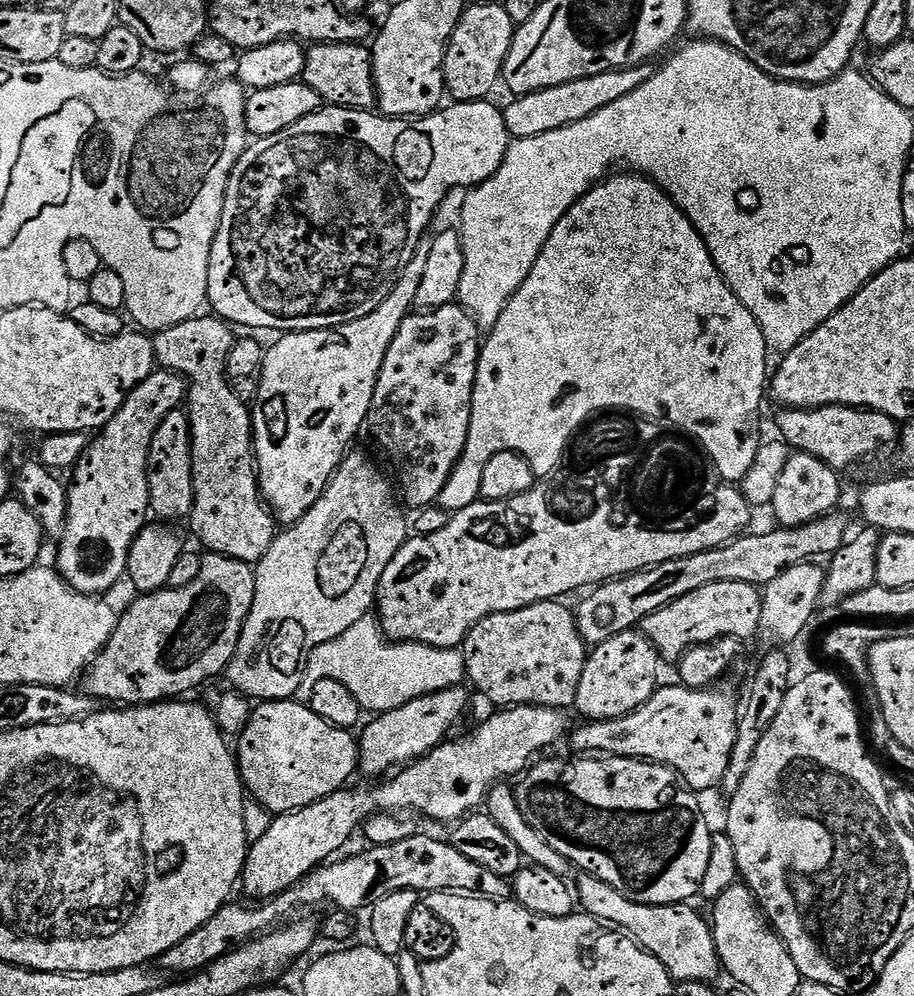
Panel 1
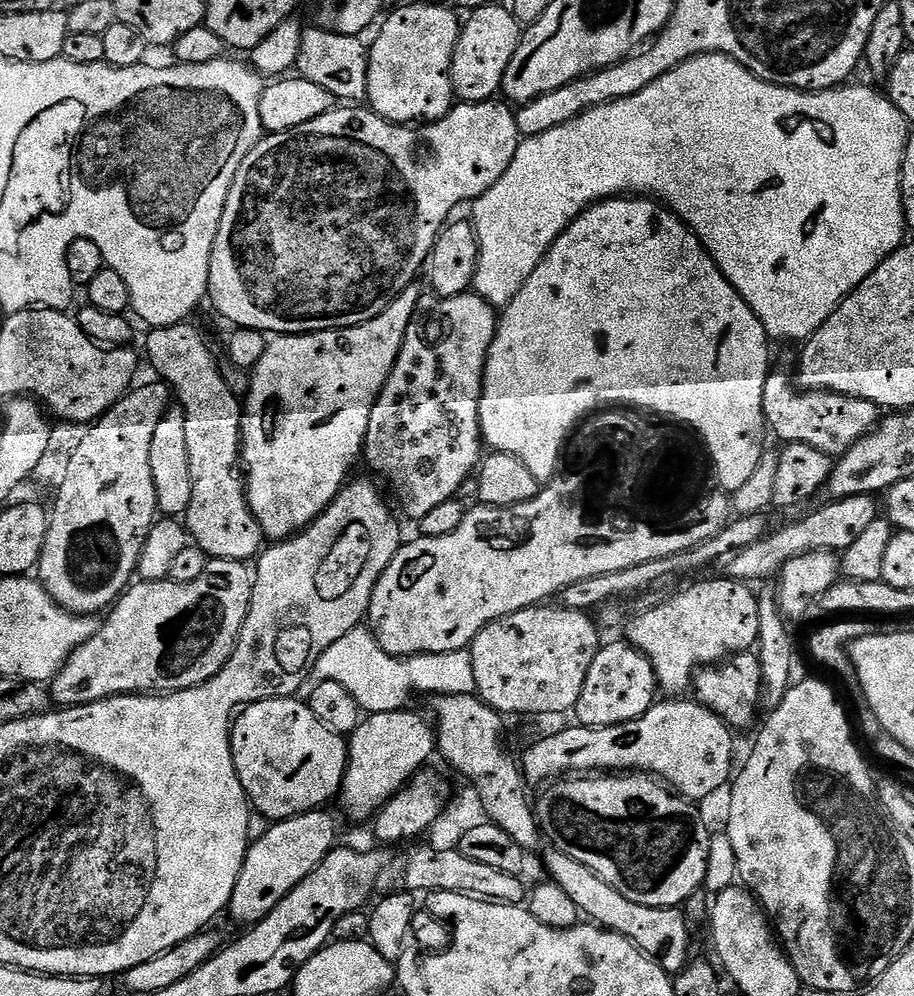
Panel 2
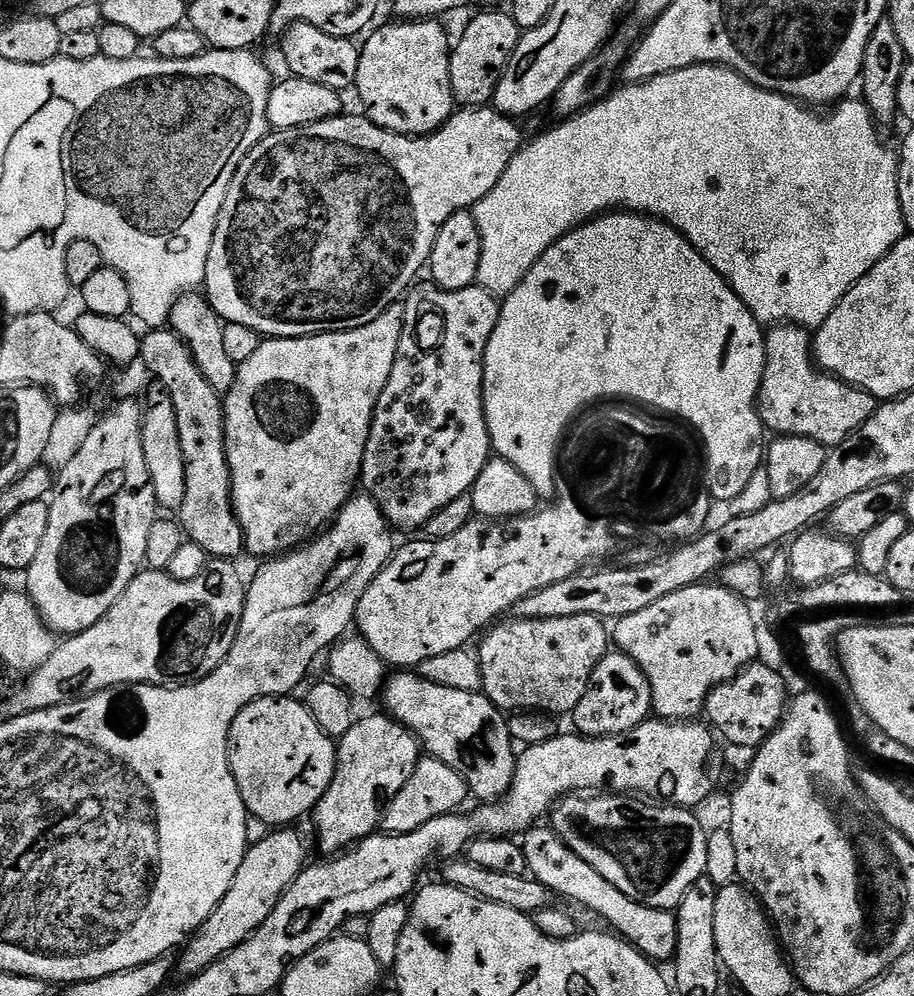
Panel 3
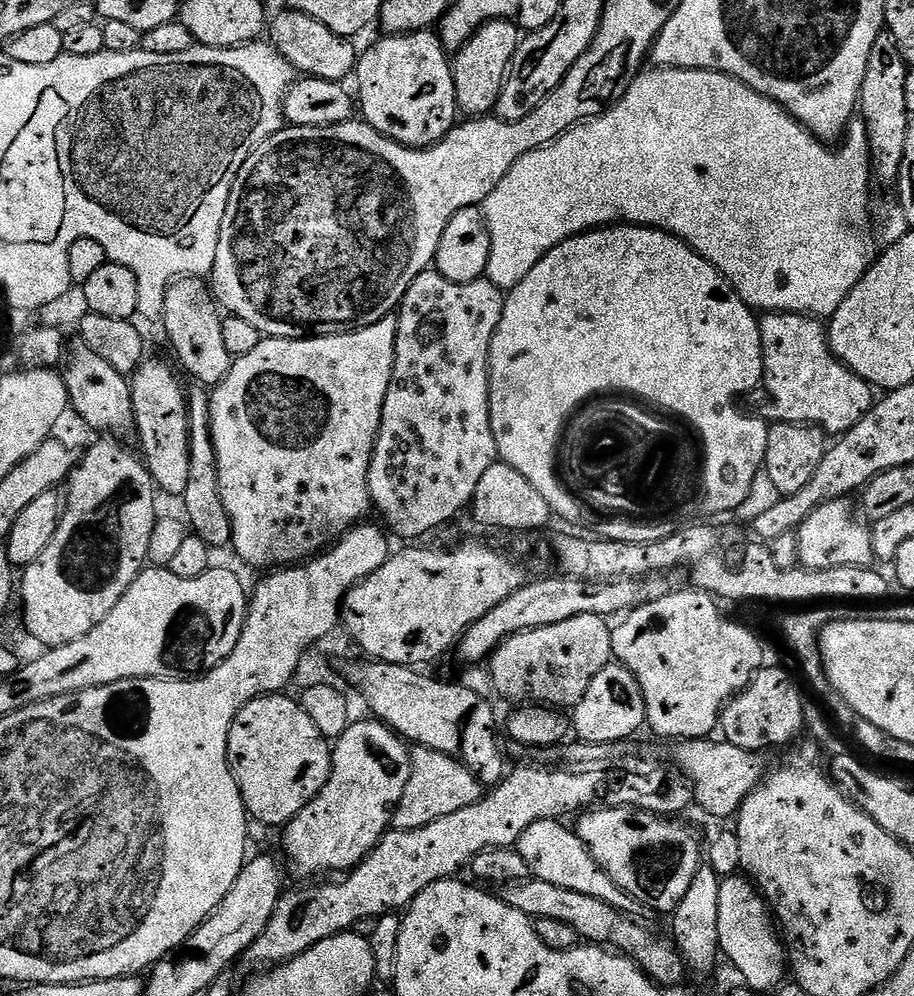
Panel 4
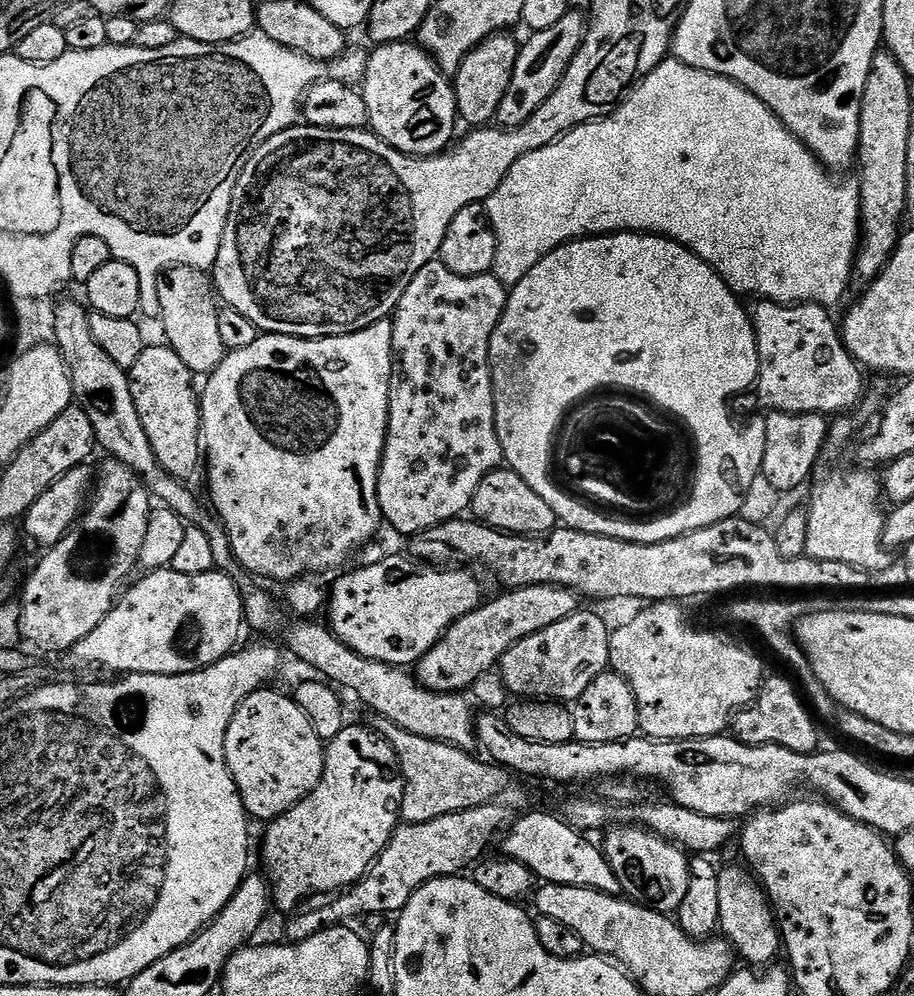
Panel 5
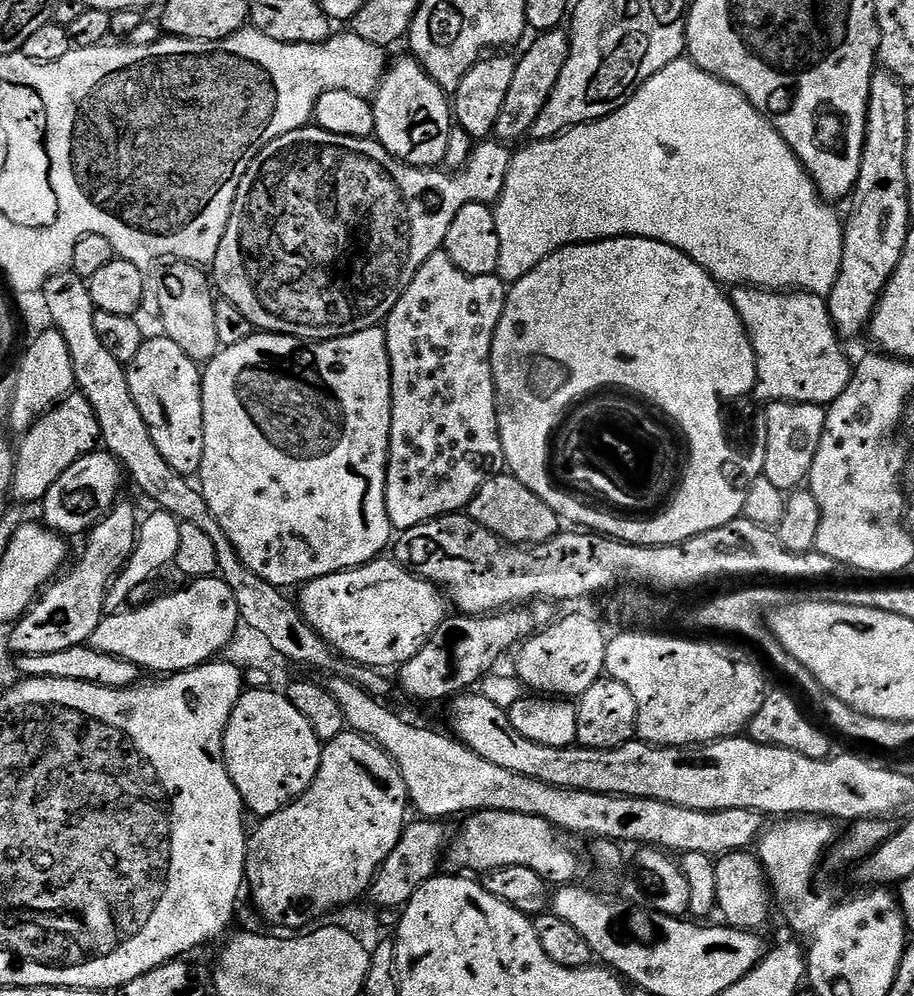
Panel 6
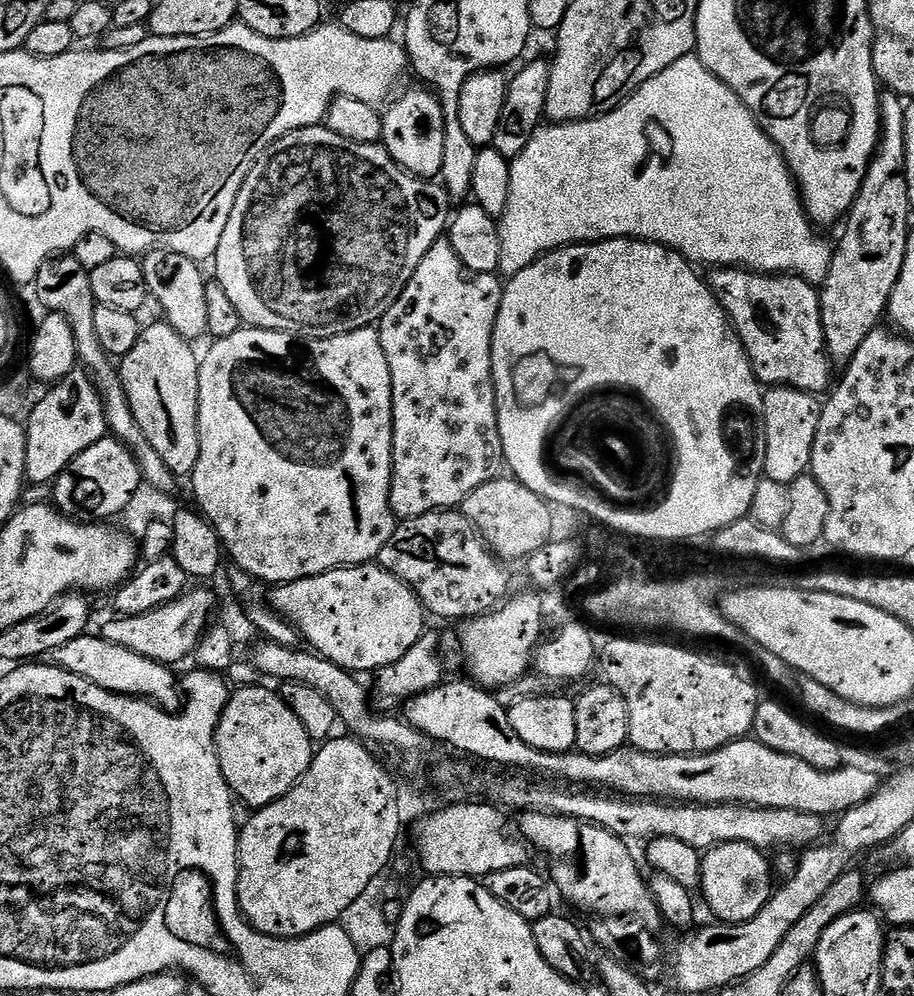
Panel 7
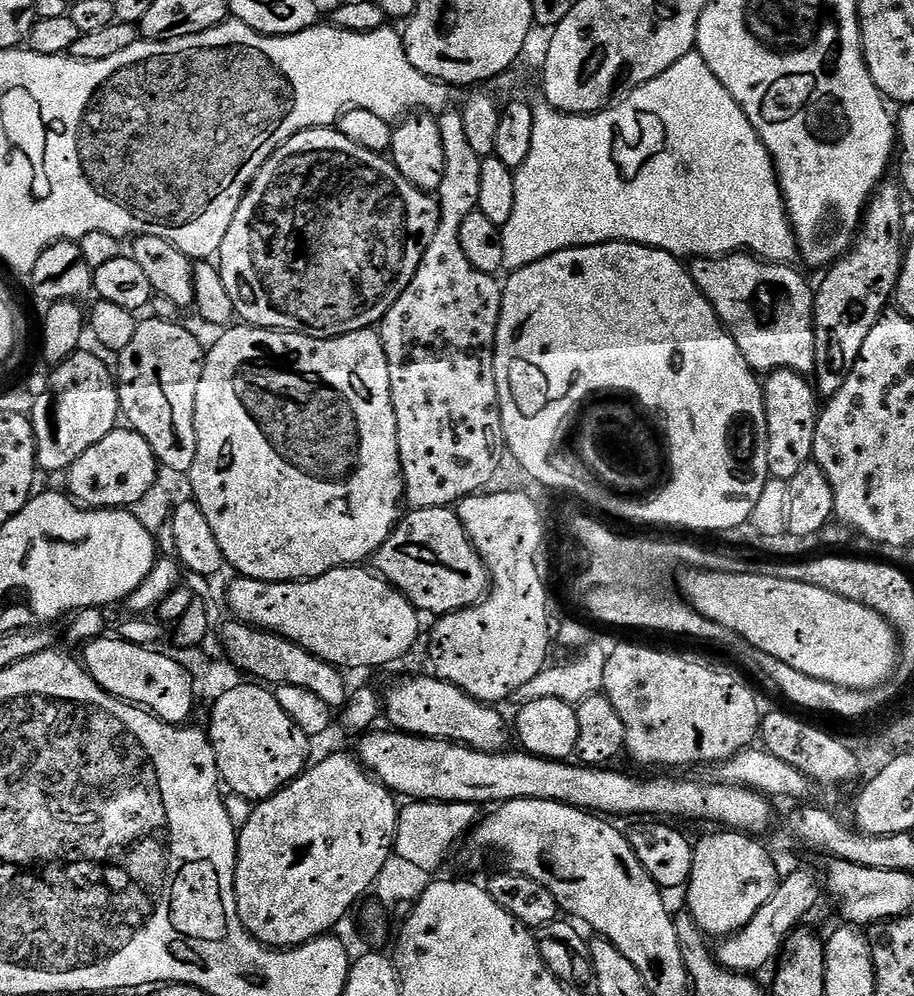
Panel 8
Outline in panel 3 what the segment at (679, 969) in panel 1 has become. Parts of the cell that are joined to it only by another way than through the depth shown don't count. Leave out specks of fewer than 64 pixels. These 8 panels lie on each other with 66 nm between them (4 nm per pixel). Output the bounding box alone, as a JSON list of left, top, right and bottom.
[522,826,680,962]

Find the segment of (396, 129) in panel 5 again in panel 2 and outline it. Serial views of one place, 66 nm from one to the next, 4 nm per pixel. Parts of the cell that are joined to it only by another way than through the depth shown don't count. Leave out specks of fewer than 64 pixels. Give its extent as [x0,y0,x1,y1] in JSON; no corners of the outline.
[366,4,462,126]

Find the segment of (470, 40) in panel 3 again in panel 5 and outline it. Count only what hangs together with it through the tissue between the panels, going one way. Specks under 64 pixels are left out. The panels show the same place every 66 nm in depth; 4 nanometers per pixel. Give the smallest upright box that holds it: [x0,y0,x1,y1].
[454,34,520,126]

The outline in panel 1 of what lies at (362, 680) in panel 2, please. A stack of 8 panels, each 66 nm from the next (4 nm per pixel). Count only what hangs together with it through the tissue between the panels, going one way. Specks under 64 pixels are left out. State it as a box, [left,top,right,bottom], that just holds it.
[298,615,465,714]

